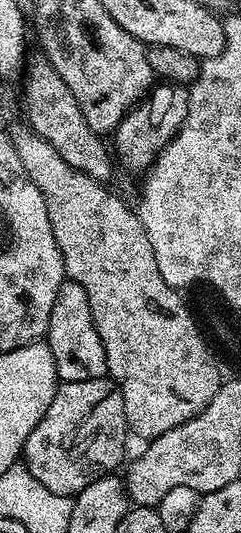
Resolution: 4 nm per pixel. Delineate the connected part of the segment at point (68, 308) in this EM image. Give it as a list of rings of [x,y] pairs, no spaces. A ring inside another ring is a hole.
[[[67,279],[62,282],[60,291],[56,291],[56,303],[52,303],[52,315],[48,319],[44,340],[52,351],[59,382],[107,376],[104,343],[100,343],[100,335],[92,319],[92,307],[88,307],[88,295],[84,295],[84,287],[80,287],[80,283]]]

